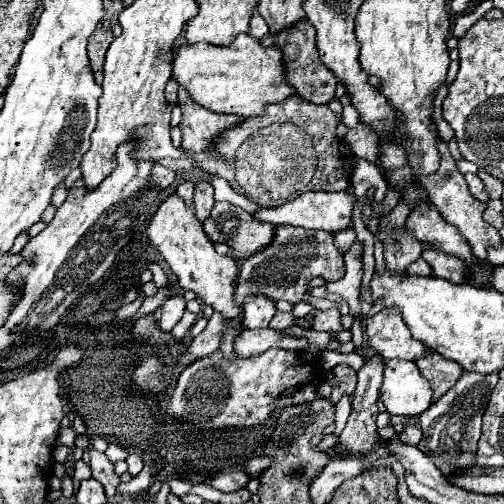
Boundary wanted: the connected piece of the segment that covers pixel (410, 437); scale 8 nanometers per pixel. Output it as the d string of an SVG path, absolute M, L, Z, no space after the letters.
M410 424L410 426L406 426L404 428L404 432L400 434L400 440L404 442L404 444L418 444L420 442L420 428L416 426L416 424Z

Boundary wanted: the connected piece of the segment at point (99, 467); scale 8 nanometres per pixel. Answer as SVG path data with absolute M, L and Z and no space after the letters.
M92 444L90 448L90 468L92 468L92 476L104 486L106 496L112 498L116 494L116 486L120 484L120 476L114 474L114 466L108 460L108 456L104 452L98 452Z

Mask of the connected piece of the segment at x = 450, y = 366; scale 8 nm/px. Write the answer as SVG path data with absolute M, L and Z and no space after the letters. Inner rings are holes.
M436 352L426 354L416 364L418 364L422 376L430 382L430 386L434 390L432 402L438 402L440 396L444 396L444 392L448 392L458 382L458 378L464 372L458 362L446 360L440 354L436 354Z

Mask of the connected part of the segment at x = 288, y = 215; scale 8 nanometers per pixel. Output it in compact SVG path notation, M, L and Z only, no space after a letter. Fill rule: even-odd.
M304 192L298 198L278 206L278 208L258 208L252 216L260 222L270 224L290 224L290 226L302 226L308 230L328 230L328 232L340 232L348 226L352 226L352 206L354 196L348 196L346 192Z

